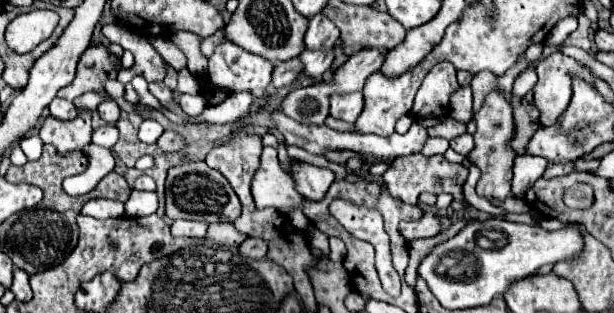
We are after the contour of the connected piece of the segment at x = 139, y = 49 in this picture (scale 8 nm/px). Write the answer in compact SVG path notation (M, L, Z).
M108 23L102 27L102 33L106 39L110 39L112 43L120 43L120 45L126 45L128 51L132 51L134 55L134 65L130 69L122 69L118 71L118 81L120 83L130 83L134 75L142 75L148 83L154 83L154 81L162 81L162 57L154 51L154 47L148 43L146 37L142 35L136 35L128 29L122 29L118 27L116 23Z

